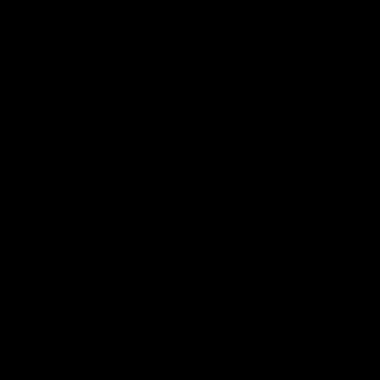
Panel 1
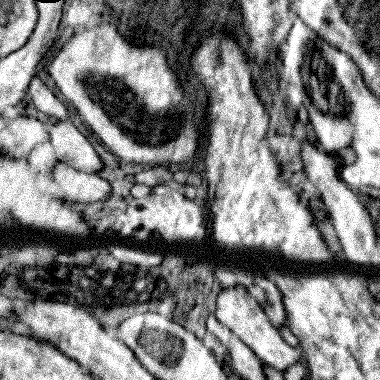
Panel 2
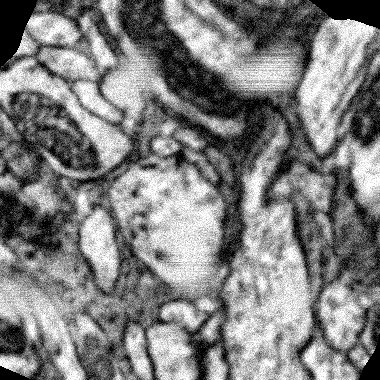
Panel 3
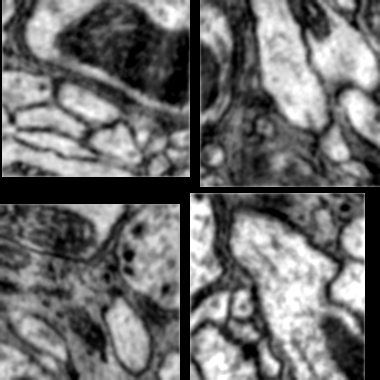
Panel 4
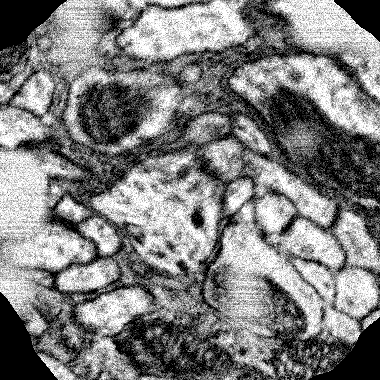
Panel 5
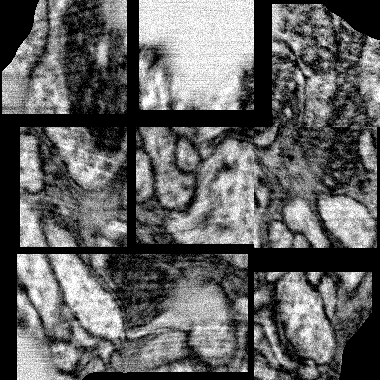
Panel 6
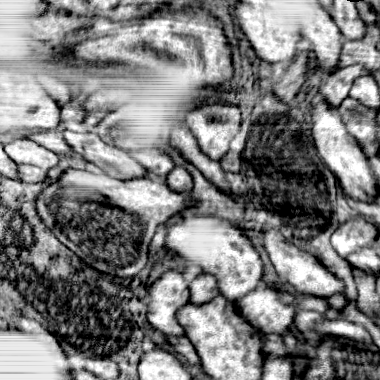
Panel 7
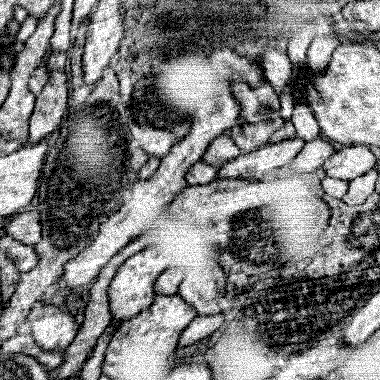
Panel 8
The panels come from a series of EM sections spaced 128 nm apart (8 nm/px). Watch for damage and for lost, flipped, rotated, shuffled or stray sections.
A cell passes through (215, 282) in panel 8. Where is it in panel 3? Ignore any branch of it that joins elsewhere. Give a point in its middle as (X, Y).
(133, 337)

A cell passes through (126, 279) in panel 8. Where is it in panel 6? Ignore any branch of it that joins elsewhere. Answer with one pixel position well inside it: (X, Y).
(235, 196)

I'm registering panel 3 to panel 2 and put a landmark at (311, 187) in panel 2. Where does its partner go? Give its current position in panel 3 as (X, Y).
(321, 218)

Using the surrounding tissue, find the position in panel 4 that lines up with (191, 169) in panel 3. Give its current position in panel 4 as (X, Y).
(179, 167)

